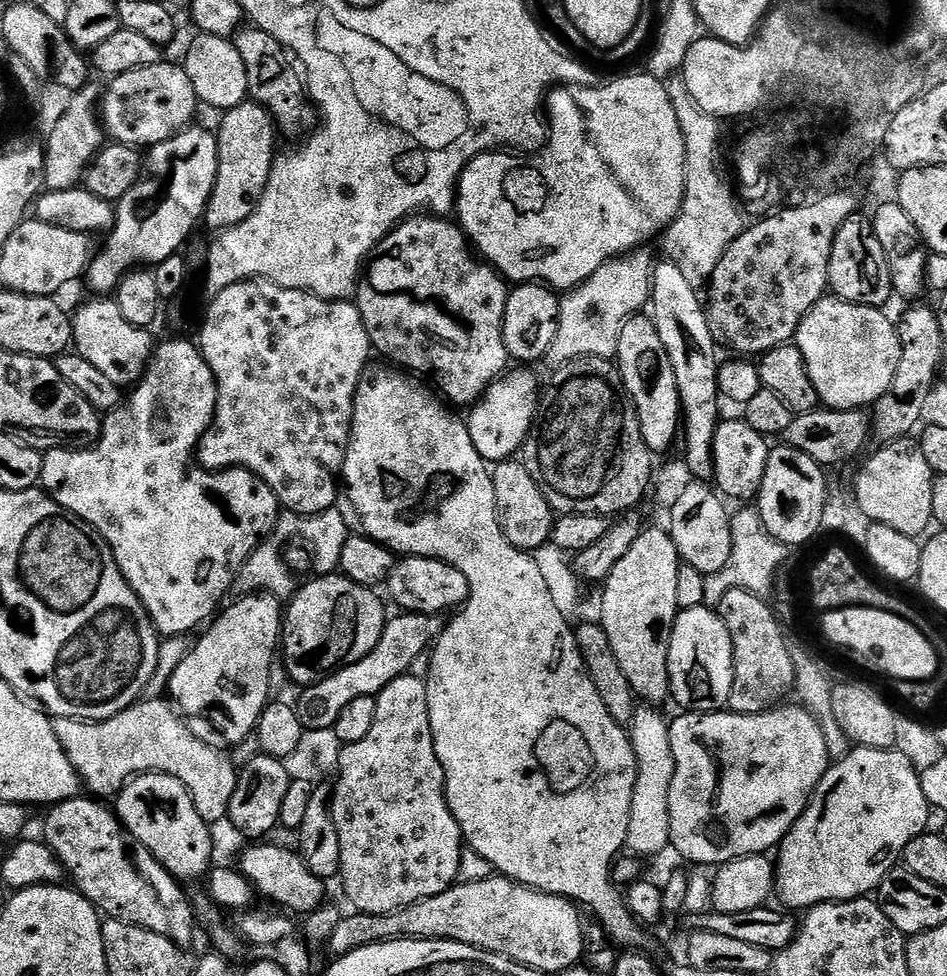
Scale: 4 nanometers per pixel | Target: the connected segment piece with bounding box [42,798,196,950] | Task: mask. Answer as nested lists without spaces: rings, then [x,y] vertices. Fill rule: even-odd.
[[[77,798],[75,800],[61,800],[51,809],[48,821],[44,824],[43,839],[58,854],[64,863],[64,871],[70,877],[71,883],[86,897],[96,911],[109,920],[121,920],[139,928],[150,930],[154,934],[169,936],[179,948],[188,950],[196,940],[196,912],[183,892],[181,881],[171,876],[167,870],[142,846],[134,834],[130,834],[120,817],[116,815],[107,803],[96,798]]]

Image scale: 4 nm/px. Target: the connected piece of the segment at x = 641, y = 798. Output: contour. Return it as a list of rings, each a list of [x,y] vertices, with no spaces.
[[[640,706],[637,707],[636,712],[632,716],[630,725],[630,735],[632,737],[632,745],[634,746],[634,754],[636,755],[636,781],[634,782],[634,798],[630,806],[630,826],[628,827],[628,843],[626,845],[627,851],[637,852],[632,853],[637,857],[643,856],[644,858],[651,858],[655,853],[652,848],[657,848],[658,851],[662,850],[670,843],[670,782],[674,782],[674,750],[670,750],[670,730],[668,729],[669,721],[664,720],[664,716],[660,713],[661,709],[656,706]]]

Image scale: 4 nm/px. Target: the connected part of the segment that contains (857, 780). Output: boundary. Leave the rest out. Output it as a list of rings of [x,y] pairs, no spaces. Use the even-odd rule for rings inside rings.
[[[853,747],[848,755],[841,760],[835,761],[829,767],[828,772],[822,778],[822,782],[818,782],[818,786],[814,790],[806,810],[798,818],[798,822],[794,827],[780,841],[778,845],[780,857],[775,857],[774,860],[776,866],[775,895],[778,897],[778,900],[780,896],[781,902],[785,904],[785,906],[783,905],[785,909],[796,910],[792,908],[800,908],[799,910],[807,910],[816,907],[818,904],[831,904],[838,900],[858,900],[875,893],[876,888],[882,882],[882,878],[886,878],[886,874],[897,867],[898,861],[904,855],[904,847],[914,838],[925,835],[927,828],[924,827],[928,824],[928,812],[930,813],[930,805],[926,794],[922,794],[920,772],[911,764],[909,758],[891,748]]]

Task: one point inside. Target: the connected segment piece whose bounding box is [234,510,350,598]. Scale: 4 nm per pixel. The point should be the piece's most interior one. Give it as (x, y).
(266, 571)

